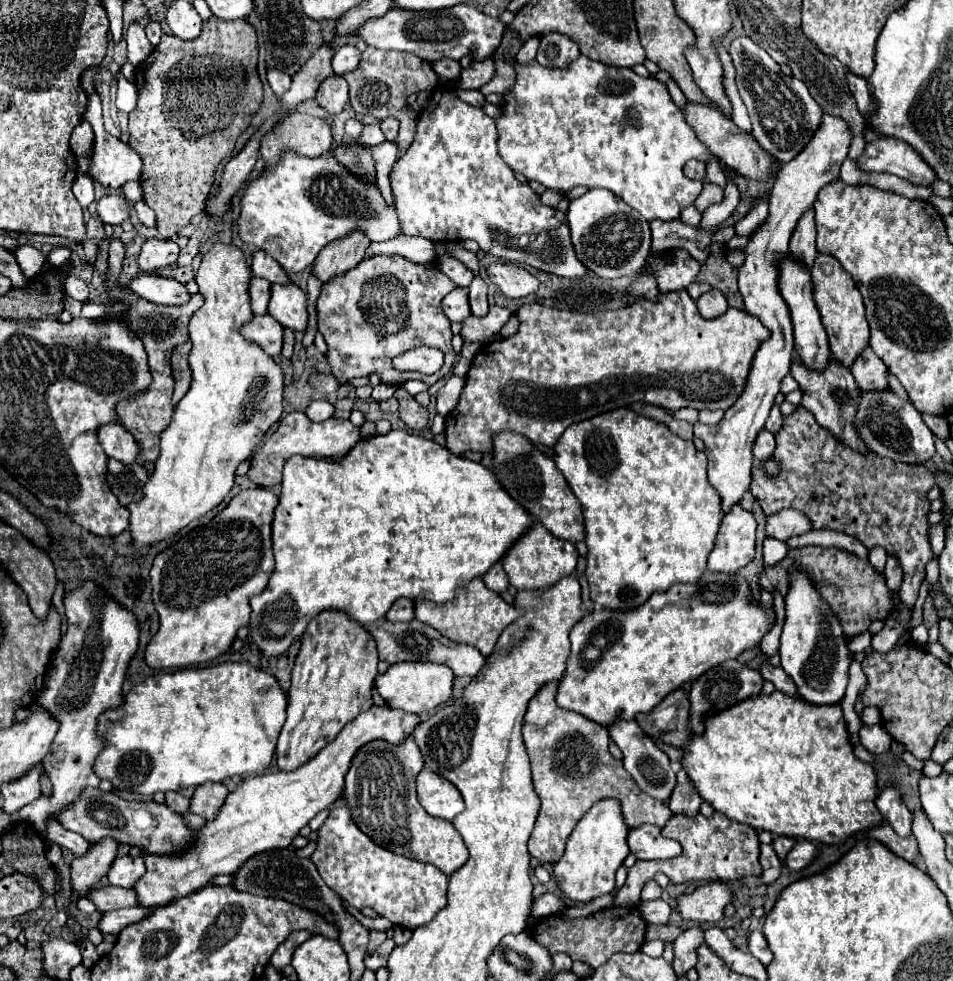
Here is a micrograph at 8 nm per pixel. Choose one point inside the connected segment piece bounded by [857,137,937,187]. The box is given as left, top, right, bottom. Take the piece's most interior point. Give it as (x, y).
(889, 155)

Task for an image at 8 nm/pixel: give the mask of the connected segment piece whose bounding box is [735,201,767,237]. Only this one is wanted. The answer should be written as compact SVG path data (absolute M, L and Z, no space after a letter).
M761 201L761 203L755 205L745 217L741 217L741 219L735 223L735 233L749 237L749 235L759 227L759 223L763 223L765 217L767 217L767 201Z

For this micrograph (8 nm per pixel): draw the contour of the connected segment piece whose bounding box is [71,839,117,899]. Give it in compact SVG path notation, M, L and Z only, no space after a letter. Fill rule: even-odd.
M103 839L103 843L91 845L91 851L87 851L83 859L73 859L71 889L79 899L85 897L95 887L95 883L107 875L115 855L117 843L113 843L113 839Z

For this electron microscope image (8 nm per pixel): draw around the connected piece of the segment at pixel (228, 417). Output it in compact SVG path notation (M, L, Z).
M215 243L201 259L195 281L205 303L191 315L189 337L193 349L189 353L189 365L193 381L183 399L175 405L171 423L163 429L159 437L159 457L155 461L155 471L143 487L143 499L139 503L127 505L131 513L131 543L133 547L151 547L159 541L175 537L191 521L203 517L215 509L231 491L235 481L235 469L241 461L249 459L259 447L261 437L269 431L273 423L281 419L283 413L283 371L257 343L241 335L241 327L253 319L249 283L253 279L251 267L243 251L235 245Z

